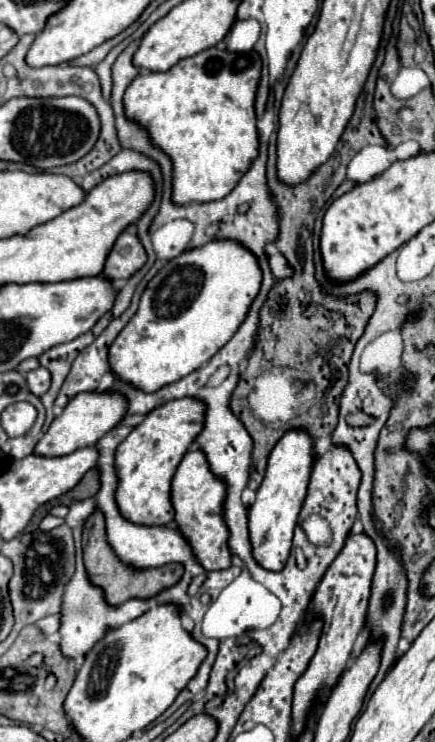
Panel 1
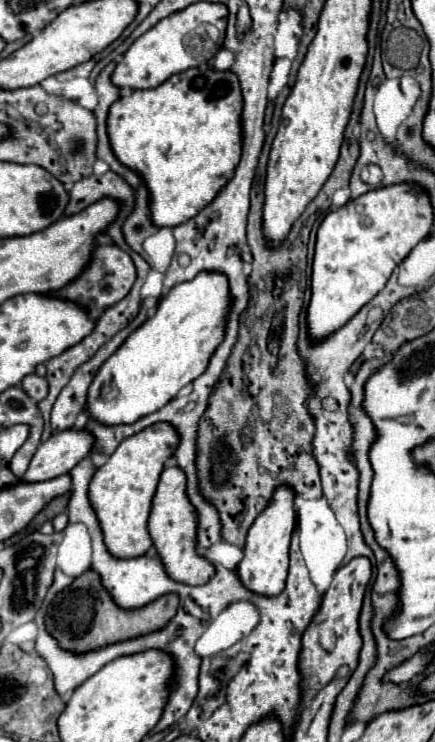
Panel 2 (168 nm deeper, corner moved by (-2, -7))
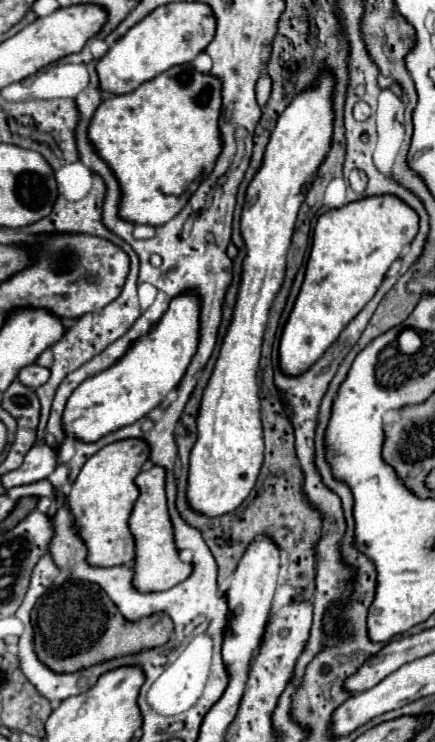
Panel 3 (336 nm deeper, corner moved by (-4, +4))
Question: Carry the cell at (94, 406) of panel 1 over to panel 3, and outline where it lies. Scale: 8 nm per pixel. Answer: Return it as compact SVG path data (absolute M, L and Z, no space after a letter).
M40 443L28 451L28 455L24 457L24 463L18 469L2 475L2 485L8 489L16 485L34 483L50 477L56 467L58 467L56 449L52 449L48 443Z

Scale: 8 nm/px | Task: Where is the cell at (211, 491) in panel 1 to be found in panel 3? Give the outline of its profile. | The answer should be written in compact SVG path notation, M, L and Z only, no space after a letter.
M160 465L146 467L138 477L136 485L140 489L140 497L132 509L130 531L136 539L136 563L134 563L134 585L138 591L166 591L176 583L188 579L192 575L194 565L184 563L180 559L180 551L174 543L174 529L168 513L166 501L166 473Z

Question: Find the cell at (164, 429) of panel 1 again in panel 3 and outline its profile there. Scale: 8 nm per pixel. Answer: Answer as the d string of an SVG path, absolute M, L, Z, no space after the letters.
M128 437L102 447L86 461L76 477L68 493L68 507L88 545L88 561L92 565L132 565L132 557L136 557L136 543L132 541L132 531L128 529L128 517L132 515L132 505L136 503L134 479L146 461L148 443L142 437Z

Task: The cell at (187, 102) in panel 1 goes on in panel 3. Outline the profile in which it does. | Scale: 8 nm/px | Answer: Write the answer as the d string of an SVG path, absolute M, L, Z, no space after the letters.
M176 65L156 79L142 83L132 93L112 95L100 103L90 123L88 137L120 181L120 215L126 221L160 227L184 209L188 197L200 187L200 179L212 171L220 155L220 97L222 81L218 77L200 73L192 65Z

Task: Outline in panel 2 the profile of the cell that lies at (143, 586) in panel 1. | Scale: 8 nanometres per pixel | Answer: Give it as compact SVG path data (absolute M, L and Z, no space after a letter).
M88 570L80 578L76 578L68 588L64 588L62 594L50 604L44 616L44 624L48 634L56 638L62 650L68 650L72 654L86 654L164 628L176 616L178 604L180 604L178 596L162 596L154 604L148 604L146 608L122 610L102 588L98 574Z

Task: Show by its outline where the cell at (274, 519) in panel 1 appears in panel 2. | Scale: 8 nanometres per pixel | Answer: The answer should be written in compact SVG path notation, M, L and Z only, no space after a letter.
M274 492L274 504L254 520L246 536L244 558L238 566L238 578L244 588L258 596L278 596L284 590L288 576L288 550L294 532L294 504L290 504L290 492Z

